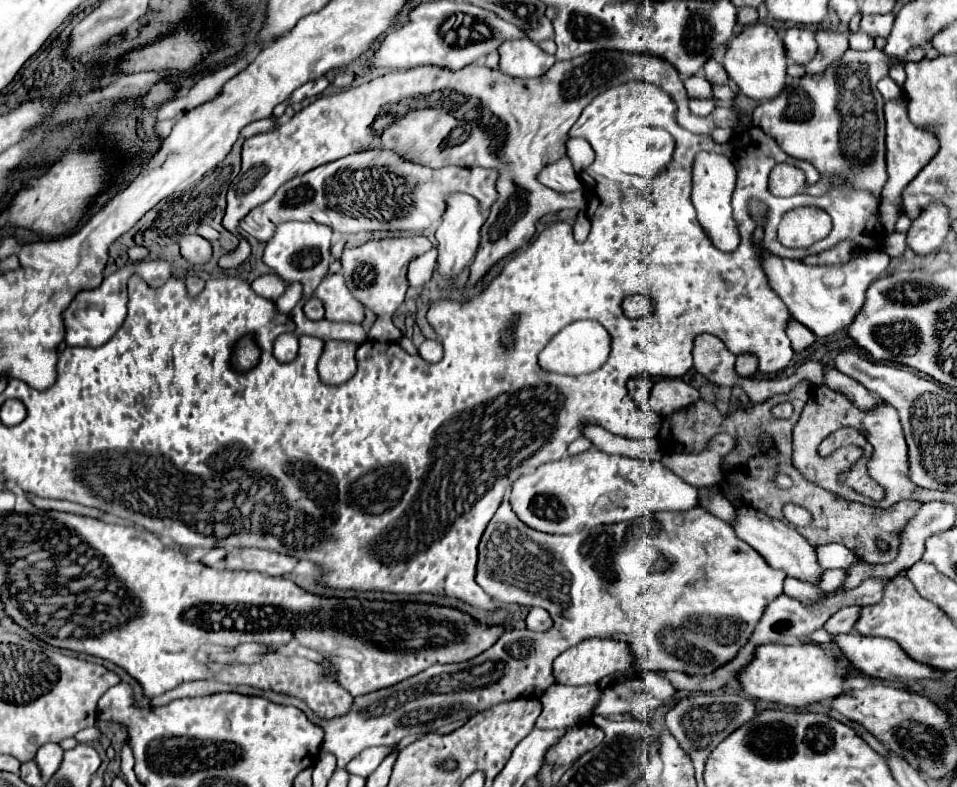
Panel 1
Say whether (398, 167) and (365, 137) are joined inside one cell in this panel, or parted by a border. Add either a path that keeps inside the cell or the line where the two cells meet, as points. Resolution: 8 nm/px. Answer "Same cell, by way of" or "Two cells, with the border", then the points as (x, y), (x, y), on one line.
Two cells, with the border (296, 177), (325, 163), (342, 159), (359, 151), (368, 151), (369, 149), (396, 151), (407, 161), (420, 163), (433, 169), (446, 166), (478, 167)

